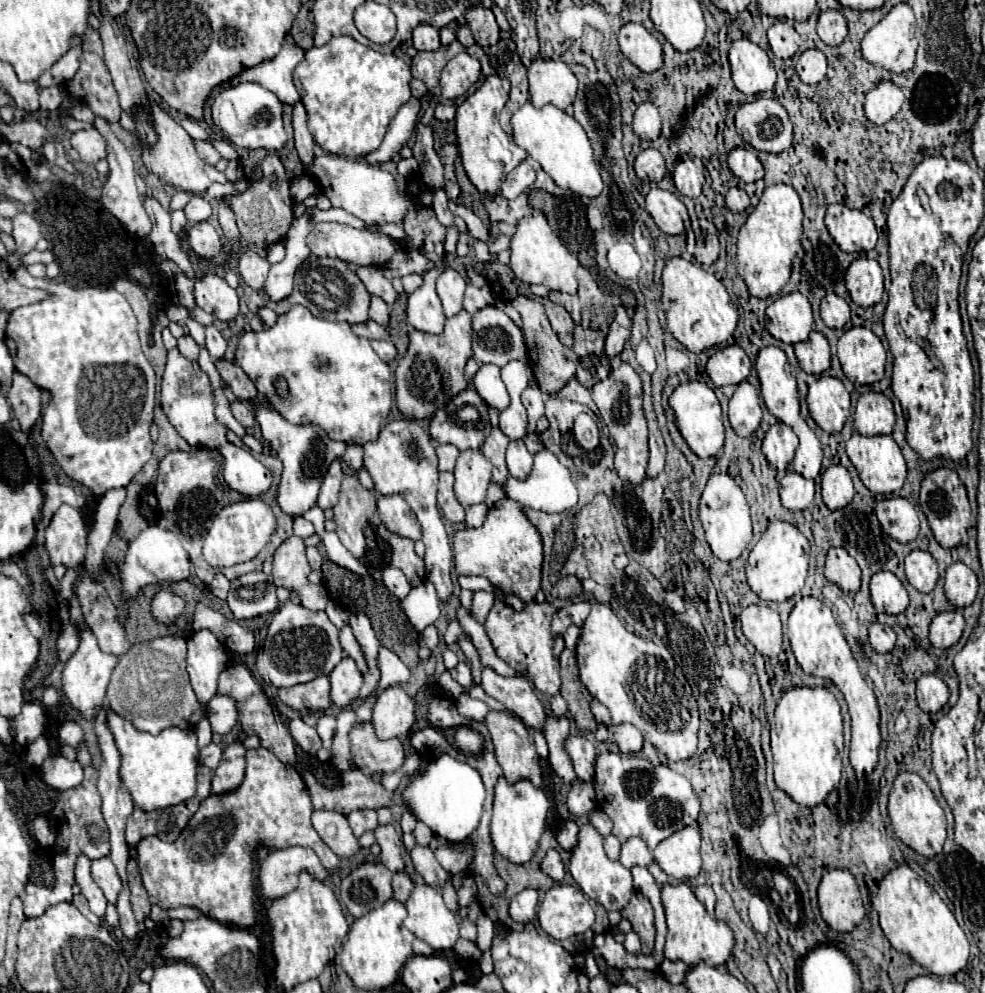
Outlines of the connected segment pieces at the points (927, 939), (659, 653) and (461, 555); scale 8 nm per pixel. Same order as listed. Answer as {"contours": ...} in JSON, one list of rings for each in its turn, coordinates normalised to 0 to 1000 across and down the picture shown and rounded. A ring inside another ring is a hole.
{"contours":[[[[921,870],[905,876],[885,904],[885,911],[892,922],[894,935],[905,953],[925,963],[931,971],[949,983],[965,983],[982,973],[984,947],[961,910],[935,882],[931,882]]],[[[604,606],[600,618],[590,630],[590,640],[586,645],[584,657],[590,687],[604,705],[616,711],[622,731],[635,727],[643,729],[679,765],[697,765],[706,759],[710,735],[708,707],[697,685],[693,681],[687,681],[685,665],[681,665],[681,659],[675,651],[637,636],[618,610]],[[677,677],[679,687],[675,687]],[[659,679],[661,697],[657,685]]],[[[519,502],[503,506],[488,532],[466,534],[460,540],[462,578],[492,580],[501,590],[515,598],[527,600],[531,606],[539,606],[549,592],[549,566],[551,548],[543,530],[535,524],[527,508]]]]}

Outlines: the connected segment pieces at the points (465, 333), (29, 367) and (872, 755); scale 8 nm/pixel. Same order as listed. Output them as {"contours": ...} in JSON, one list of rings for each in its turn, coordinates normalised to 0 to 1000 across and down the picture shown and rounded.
{"contours":[[[[466,314],[460,320],[454,320],[452,334],[446,338],[438,338],[425,332],[417,332],[415,352],[405,363],[401,371],[401,405],[405,415],[415,423],[440,421],[446,411],[456,407],[468,393],[474,391],[474,383],[470,379],[472,365],[480,359],[478,352],[478,316]]],[[[25,268],[13,272],[13,278],[27,290],[44,290],[52,296],[40,306],[13,312],[5,334],[5,346],[15,371],[54,399],[46,411],[44,427],[48,451],[70,481],[86,487],[98,499],[109,495],[109,491],[129,489],[153,461],[155,445],[151,429],[155,425],[157,407],[157,375],[143,354],[139,322],[131,304],[117,290],[74,290],[50,280],[34,280]]],[[[813,602],[809,604],[807,612],[801,618],[799,626],[799,642],[803,647],[803,655],[809,663],[809,669],[815,673],[817,679],[840,683],[844,685],[856,699],[862,719],[864,719],[864,751],[862,751],[862,765],[870,779],[884,779],[890,771],[890,759],[892,759],[892,713],[886,695],[876,685],[870,665],[864,659],[864,653],[850,630],[844,614],[829,602]]]]}

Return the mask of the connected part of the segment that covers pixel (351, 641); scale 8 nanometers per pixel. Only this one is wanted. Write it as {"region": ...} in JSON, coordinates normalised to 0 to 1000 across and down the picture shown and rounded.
{"region":[[[352,628],[350,632],[346,632],[344,642],[346,642],[346,651],[348,651],[350,659],[352,659],[352,661],[356,661],[356,663],[364,669],[364,675],[366,675],[366,677],[371,677],[371,675],[373,675],[373,671],[371,671],[371,665],[369,665],[366,653],[364,653],[364,649],[362,649],[362,645],[360,645],[360,640],[358,640],[358,636],[356,636],[356,630],[354,630],[354,628]]]}

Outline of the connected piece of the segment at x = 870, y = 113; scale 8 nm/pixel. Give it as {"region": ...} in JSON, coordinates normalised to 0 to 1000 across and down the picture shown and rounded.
{"region":[[[894,83],[878,97],[878,117],[886,125],[903,123],[917,107],[917,93],[907,83]]]}

